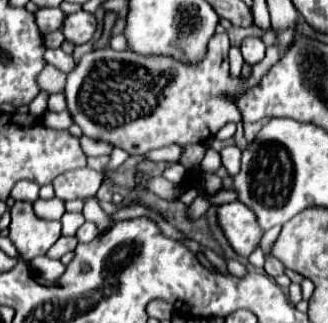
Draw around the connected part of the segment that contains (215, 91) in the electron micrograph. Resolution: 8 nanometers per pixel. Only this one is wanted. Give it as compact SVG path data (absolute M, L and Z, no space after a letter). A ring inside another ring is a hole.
M215 33L215 37L211 37L207 57L199 65L183 65L181 61L175 61L173 57L143 57L143 55L131 53L129 49L113 51L113 49L105 47L99 51L91 51L91 53L83 55L81 61L77 63L77 67L67 75L67 85L65 85L67 109L71 113L73 123L81 127L83 135L87 135L93 141L111 143L113 147L119 147L119 149L127 151L129 155L145 155L147 151L165 147L165 145L203 143L205 139L215 135L225 123L241 121L239 111L229 97L235 93L241 93L243 89L249 89L253 83L257 83L281 57L279 41L275 41L275 45L267 47L265 59L255 63L251 67L251 75L243 81L243 77L231 77L227 51L229 51L227 33ZM137 65L143 65L145 73L137 71L137 69L141 69Z

